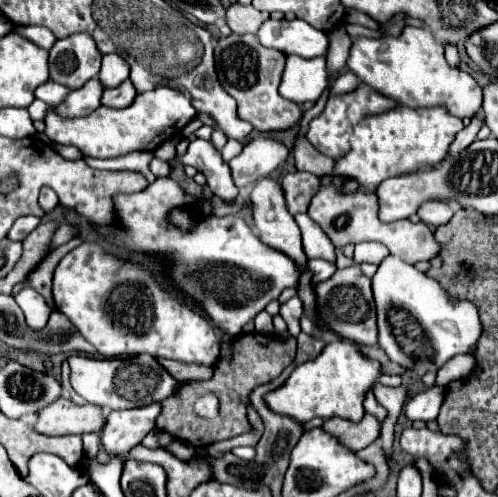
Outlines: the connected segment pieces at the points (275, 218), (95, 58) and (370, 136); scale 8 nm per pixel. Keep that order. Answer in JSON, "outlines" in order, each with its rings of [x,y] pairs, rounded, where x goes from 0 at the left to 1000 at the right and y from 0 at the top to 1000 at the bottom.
{"outlines":[[[[540,356],[512,364],[512,372],[508,372],[504,388],[500,388],[500,408],[504,408],[504,421],[508,421],[508,449],[516,457],[520,481],[532,493],[568,505],[572,513],[580,513],[596,529],[612,529],[616,517],[612,517],[612,509],[604,501],[604,469],[600,469],[600,457],[592,453],[588,433],[576,425],[576,404],[572,404],[564,364],[540,360]]],[[[151,66],[118,78],[98,111],[102,159],[110,167],[135,171],[139,179],[159,179],[203,139],[199,99],[179,66]]],[[[797,211],[785,223],[761,231],[737,231],[725,239],[705,272],[697,312],[673,320],[669,352],[713,360],[725,368],[725,384],[749,384],[765,364],[797,352],[825,348],[849,332],[873,336],[898,316],[898,300],[914,272],[930,260],[930,243],[890,215],[825,219]]]]}

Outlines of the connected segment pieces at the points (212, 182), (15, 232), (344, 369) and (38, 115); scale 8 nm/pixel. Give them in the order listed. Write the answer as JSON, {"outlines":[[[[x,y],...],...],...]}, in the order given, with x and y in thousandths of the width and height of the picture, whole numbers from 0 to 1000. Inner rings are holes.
{"outlines":[[[[388,280],[376,308],[355,324],[363,324],[367,332],[388,332],[400,348],[408,348],[416,356],[416,372],[424,388],[436,392],[440,400],[456,404],[476,396],[480,380],[464,360],[464,340],[424,284]]],[[[54,433],[54,437],[38,437],[30,449],[26,449],[26,457],[22,457],[22,465],[18,465],[18,481],[26,481],[26,485],[46,485],[74,453],[78,453],[78,437],[70,437],[70,433]]],[[[665,686],[633,722],[596,734],[576,771],[556,787],[544,787],[532,799],[532,807],[548,827],[580,835],[604,851],[616,851],[633,839],[649,843],[693,839],[705,847],[725,847],[733,835],[729,823],[733,795],[753,775],[761,755],[765,755],[761,726],[733,718],[721,706],[721,698],[697,686]]],[[[70,199],[58,215],[54,215],[54,223],[58,223],[58,231],[62,231],[62,239],[90,239],[90,227],[94,227],[94,211],[86,211],[86,203],[78,203],[78,199]]]]}

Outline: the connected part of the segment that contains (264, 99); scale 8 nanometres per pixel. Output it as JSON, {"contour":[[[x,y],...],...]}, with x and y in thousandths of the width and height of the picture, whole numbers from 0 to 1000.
{"contour":[[[464,66],[460,74],[444,74],[432,91],[432,131],[440,163],[476,203],[480,235],[500,243],[516,264],[532,268],[532,264],[580,260],[604,239],[604,215],[596,207],[568,199],[556,187],[572,119],[576,119],[572,107],[520,91],[520,78],[512,70]]]}

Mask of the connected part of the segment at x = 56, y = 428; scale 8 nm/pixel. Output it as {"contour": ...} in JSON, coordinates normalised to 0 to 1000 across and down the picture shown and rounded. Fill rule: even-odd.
{"contour":[[[114,803],[78,827],[70,867],[86,875],[171,875],[203,867],[207,847],[207,823],[195,815],[155,815],[143,803]]]}

